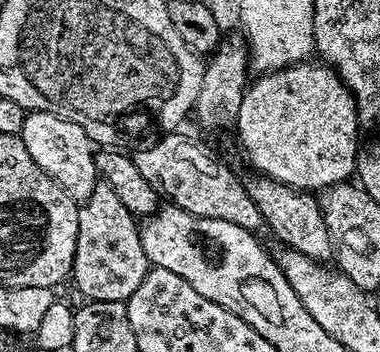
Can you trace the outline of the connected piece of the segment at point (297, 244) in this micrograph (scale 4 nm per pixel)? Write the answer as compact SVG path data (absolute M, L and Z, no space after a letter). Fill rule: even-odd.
M250 173L250 176L245 176L244 182L248 197L252 197L252 201L256 201L256 209L260 209L263 224L268 228L268 231L270 227L271 233L282 242L285 248L299 251L319 261L329 260L329 255L331 254L331 258L335 254L336 248L334 242L330 239L328 225L324 225L322 210L317 198L313 194L300 191L297 187L289 187L283 183L277 183L276 180L269 179L267 175L259 175L257 173Z

